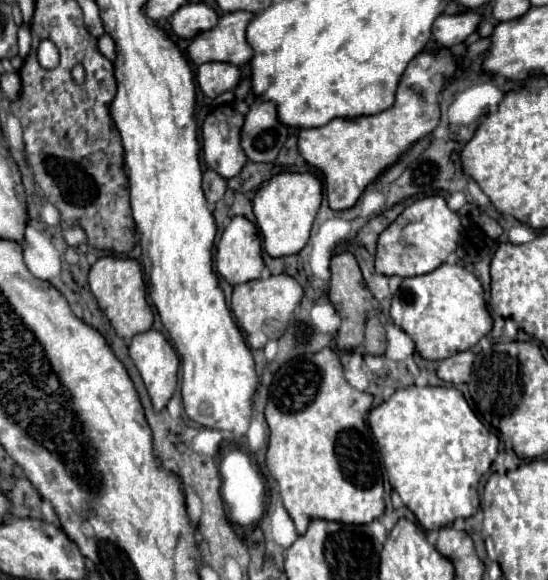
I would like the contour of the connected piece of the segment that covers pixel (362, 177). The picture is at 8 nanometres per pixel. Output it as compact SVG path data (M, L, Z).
M439 48L435 52L421 52L407 66L399 88L397 100L391 108L355 118L335 118L319 128L299 130L299 152L315 166L327 186L327 202L333 210L347 210L355 206L363 190L375 182L389 166L399 162L399 158L423 136L433 132L439 124L439 102L437 96L457 70L455 56L449 48Z

